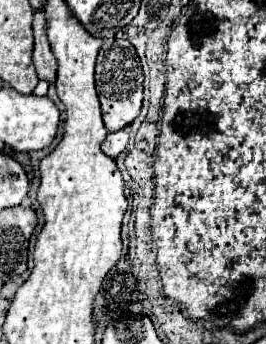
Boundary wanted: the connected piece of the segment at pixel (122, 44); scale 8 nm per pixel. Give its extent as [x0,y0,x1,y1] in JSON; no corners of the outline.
[96,40,142,132]

